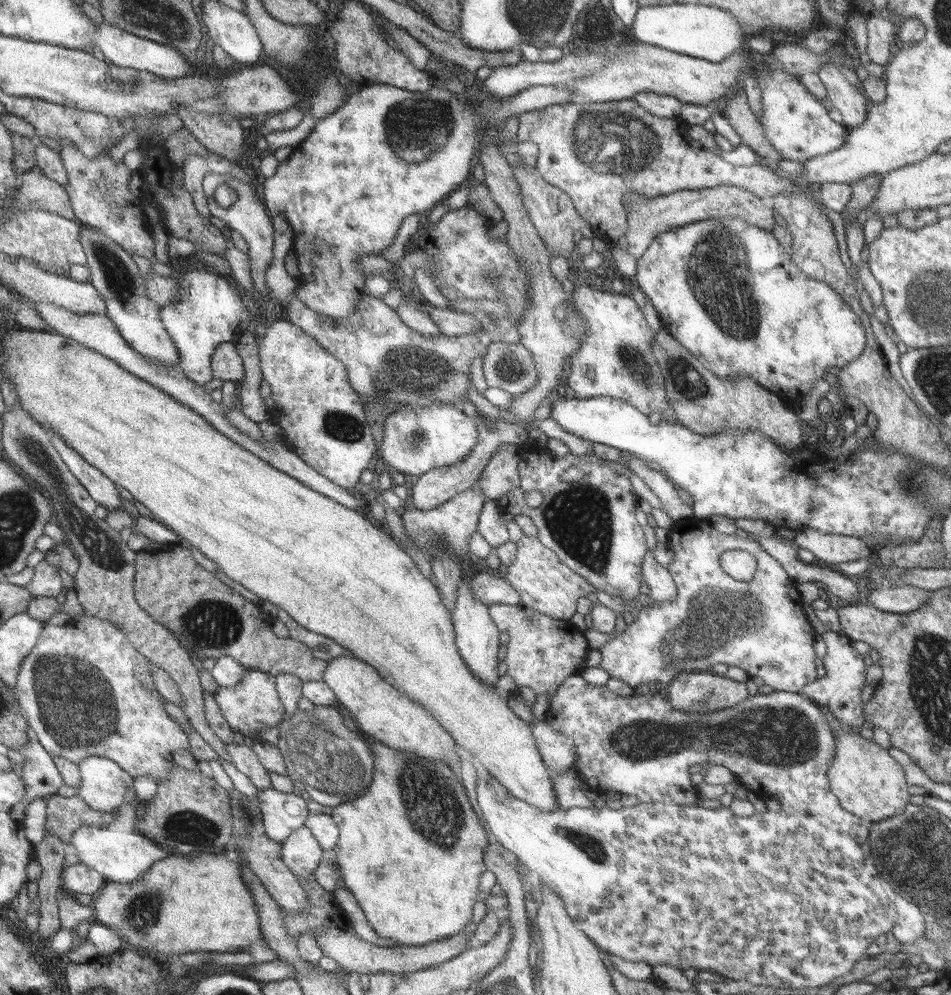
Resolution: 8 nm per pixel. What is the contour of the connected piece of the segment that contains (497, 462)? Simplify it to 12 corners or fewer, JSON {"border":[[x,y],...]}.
{"border":[[503,445],[476,483],[486,501],[520,486],[518,445]]}

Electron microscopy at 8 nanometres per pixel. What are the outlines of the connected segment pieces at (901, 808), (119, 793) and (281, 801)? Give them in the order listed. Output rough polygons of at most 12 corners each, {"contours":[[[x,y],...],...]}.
{"contours":[[[838,730],[827,780],[842,808],[878,824],[904,813],[902,765]],[[113,759],[77,765],[77,796],[113,813],[134,799],[132,775]],[[259,788],[264,834],[284,843],[305,827],[308,798]]]}

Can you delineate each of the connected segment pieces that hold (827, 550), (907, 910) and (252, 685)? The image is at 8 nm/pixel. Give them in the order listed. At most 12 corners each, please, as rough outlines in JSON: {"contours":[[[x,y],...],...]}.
{"contours":[[[799,532],[800,548],[830,564],[858,562],[873,551],[861,538]],[[903,893],[894,895],[898,910],[892,934],[912,943],[927,930],[927,914]],[[250,668],[215,701],[234,732],[258,736],[284,718],[276,676]]]}

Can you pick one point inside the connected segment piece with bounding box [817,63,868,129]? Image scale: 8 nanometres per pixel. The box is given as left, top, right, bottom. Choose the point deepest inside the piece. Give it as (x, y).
(845, 97)

